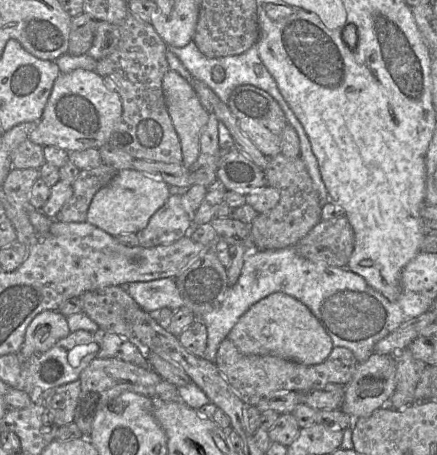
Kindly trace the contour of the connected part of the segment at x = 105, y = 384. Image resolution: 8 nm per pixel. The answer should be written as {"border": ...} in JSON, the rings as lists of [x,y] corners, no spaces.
{"border":[[[94,358],[80,374],[81,391],[73,422],[89,439],[96,414],[109,402],[125,391],[135,392],[150,398],[158,398],[157,385],[164,379],[152,368],[142,368],[117,358]]]}

